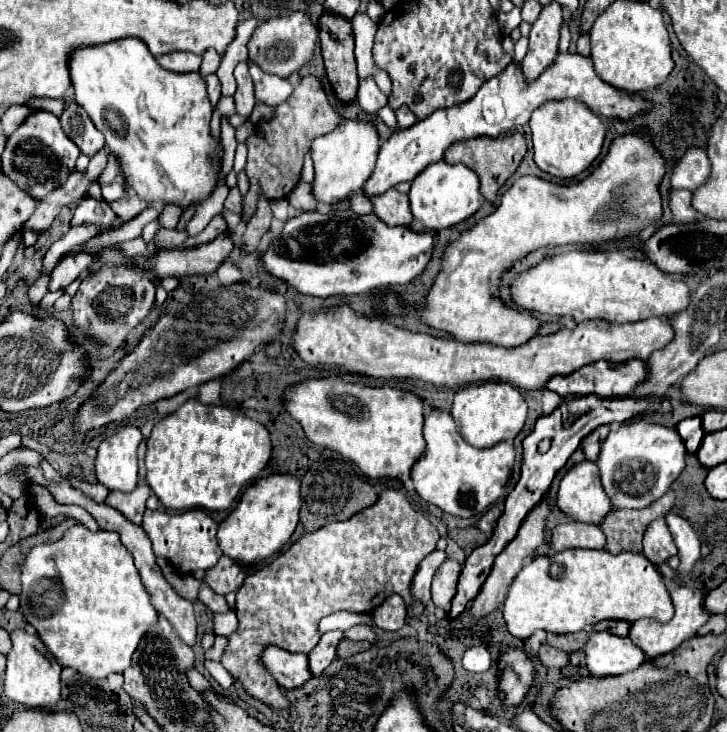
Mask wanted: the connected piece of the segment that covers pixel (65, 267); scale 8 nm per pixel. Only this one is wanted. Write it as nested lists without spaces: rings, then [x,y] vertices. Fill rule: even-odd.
[[[80,252],[76,256],[64,256],[50,274],[50,290],[56,292],[60,288],[66,288],[84,270],[88,270],[92,260],[94,260],[94,254],[86,254],[86,252]]]

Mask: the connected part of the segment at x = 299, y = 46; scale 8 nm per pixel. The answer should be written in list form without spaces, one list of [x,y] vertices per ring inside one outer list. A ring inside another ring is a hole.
[[[304,12],[292,14],[288,18],[266,20],[258,24],[258,28],[254,30],[248,42],[248,62],[256,62],[256,66],[260,66],[268,74],[288,78],[290,74],[298,72],[312,58],[316,38],[318,38],[318,32]]]

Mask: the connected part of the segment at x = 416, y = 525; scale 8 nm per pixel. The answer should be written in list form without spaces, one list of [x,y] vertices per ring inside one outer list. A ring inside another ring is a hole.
[[[384,490],[376,504],[370,508],[364,508],[362,512],[354,514],[346,522],[330,522],[322,526],[316,532],[308,532],[300,536],[286,552],[282,552],[278,558],[274,558],[270,564],[262,566],[254,574],[250,574],[240,590],[236,592],[236,616],[238,616],[238,630],[228,636],[228,646],[222,654],[222,666],[232,674],[234,680],[242,684],[246,694],[252,698],[258,698],[272,710],[284,710],[290,706],[288,698],[284,696],[284,688],[266,674],[264,664],[260,662],[260,656],[266,646],[278,646],[288,652],[304,652],[310,654],[314,646],[320,642],[318,622],[324,616],[330,616],[334,612],[354,612],[364,614],[378,608],[388,596],[398,594],[404,598],[406,610],[410,618],[418,618],[426,604],[420,604],[410,594],[410,586],[414,580],[414,574],[420,566],[420,562],[436,550],[438,542],[438,530],[422,516],[418,514],[404,494],[396,490]]]

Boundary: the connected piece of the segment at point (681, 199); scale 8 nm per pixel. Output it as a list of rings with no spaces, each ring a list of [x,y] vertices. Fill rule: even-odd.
[[[670,190],[668,198],[670,198],[668,206],[670,206],[674,222],[690,224],[690,222],[698,220],[698,212],[690,204],[690,200],[692,200],[692,192],[690,190]]]

